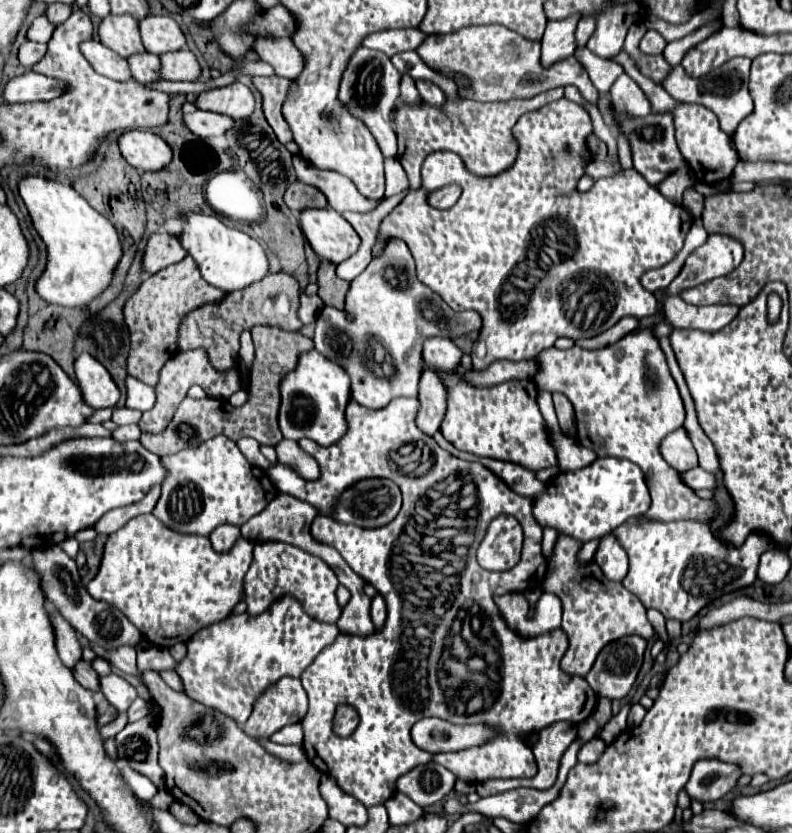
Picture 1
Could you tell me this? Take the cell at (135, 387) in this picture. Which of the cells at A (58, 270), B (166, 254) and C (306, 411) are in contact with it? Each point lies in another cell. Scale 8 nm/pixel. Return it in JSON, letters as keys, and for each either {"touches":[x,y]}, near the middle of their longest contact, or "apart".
{"A":"apart","B":"apart","C":"apart"}

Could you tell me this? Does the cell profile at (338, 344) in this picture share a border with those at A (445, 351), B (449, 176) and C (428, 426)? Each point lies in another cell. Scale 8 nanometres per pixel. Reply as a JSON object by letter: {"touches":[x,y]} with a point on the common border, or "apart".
{"A":{"touches":[424,342]},"B":{"touches":[433,289]},"C":{"touches":[418,381]}}

